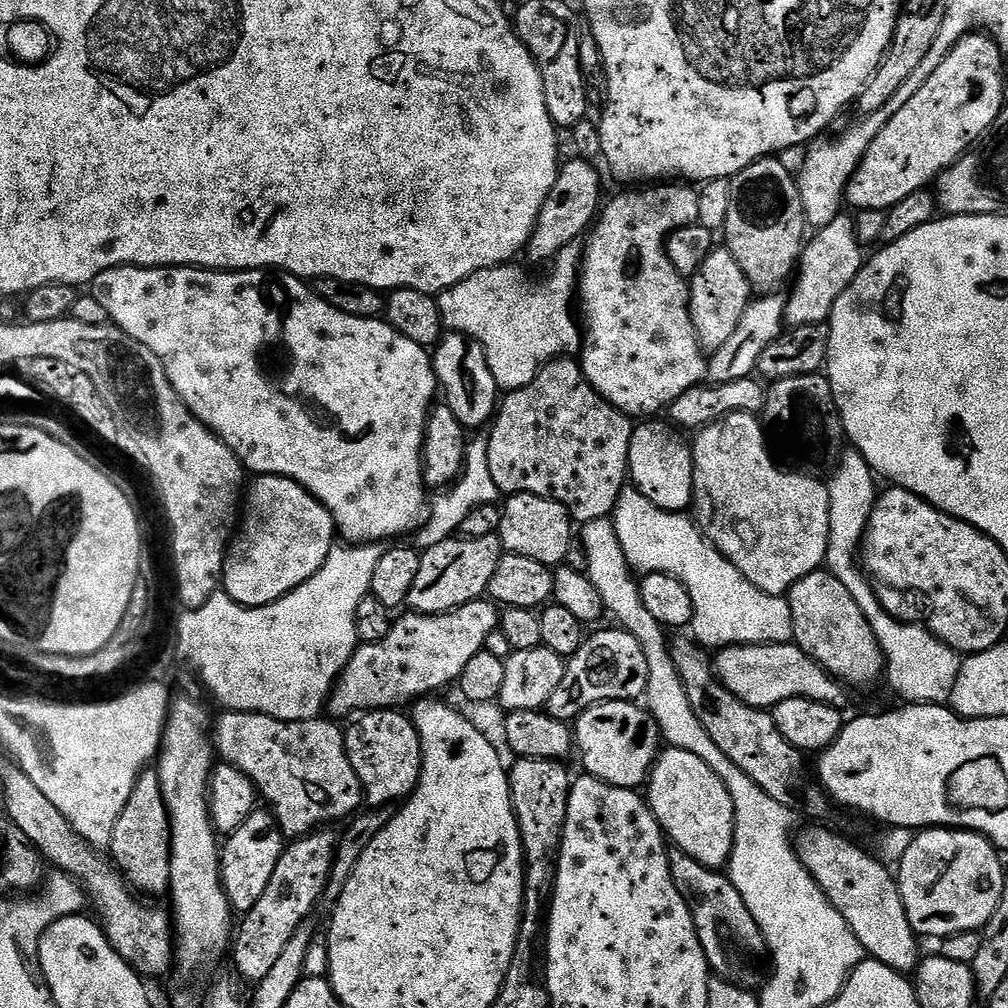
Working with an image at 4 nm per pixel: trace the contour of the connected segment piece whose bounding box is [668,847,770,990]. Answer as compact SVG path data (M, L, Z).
M678 847L669 851L668 861L674 886L678 886L678 894L682 894L682 898L688 903L688 909L692 911L696 933L702 942L709 969L719 979L729 980L739 988L763 988L770 975L768 943L758 922L754 922L754 914L746 910L742 894L738 894L723 871L702 866L702 862L690 858L690 854Z

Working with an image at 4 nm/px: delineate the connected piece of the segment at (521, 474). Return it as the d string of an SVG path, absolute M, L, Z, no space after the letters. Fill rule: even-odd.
M561 358L559 360L552 360L541 368L539 374L534 378L534 382L530 382L530 386L516 388L499 401L496 415L490 424L492 433L487 433L486 436L488 441L490 478L494 478L494 486L498 486L498 490L505 497L516 496L519 492L525 492L526 494L538 494L542 498L550 498L554 502L566 506L568 512L572 515L573 521L579 522L581 525L588 524L592 520L607 520L611 517L612 512L616 508L618 498L622 494L622 490L630 480L628 474L628 455L630 454L630 438L632 437L633 427L633 421L629 417L619 412L610 402L606 402L606 398L602 398L598 394L598 390L594 390L594 386L590 386L590 382L584 377L584 372L575 359Z

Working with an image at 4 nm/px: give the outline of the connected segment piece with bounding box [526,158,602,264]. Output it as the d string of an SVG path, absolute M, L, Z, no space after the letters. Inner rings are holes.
M579 158L565 159L560 166L560 173L554 182L554 190L550 190L550 198L542 206L538 214L536 229L528 239L526 257L532 264L544 264L555 261L558 250L562 246L570 246L570 242L581 239L591 229L601 207L600 200L600 168L589 160Z

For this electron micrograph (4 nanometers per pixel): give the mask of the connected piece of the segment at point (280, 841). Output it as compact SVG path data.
M268 810L252 812L250 818L246 818L246 822L242 822L242 826L238 826L238 830L234 830L223 841L220 873L233 913L249 912L258 903L258 898L262 898L266 885L274 875L274 866L278 866L278 858L282 858L285 847L286 837L281 832L276 817Z

